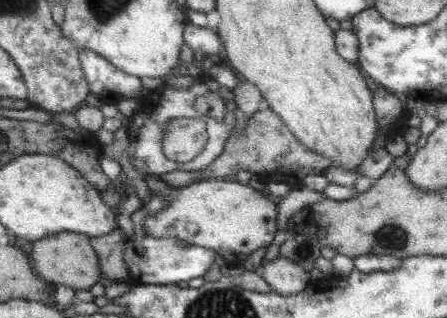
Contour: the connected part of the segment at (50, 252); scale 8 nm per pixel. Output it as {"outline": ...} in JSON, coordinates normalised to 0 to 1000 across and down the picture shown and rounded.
{"outline":[[[152,726],[114,736],[112,745],[74,761],[69,805],[76,805],[83,865],[98,868],[103,887],[154,899],[166,915],[199,915],[201,899],[228,874],[230,843],[224,840],[221,799],[204,764],[204,742],[195,736]]]}

